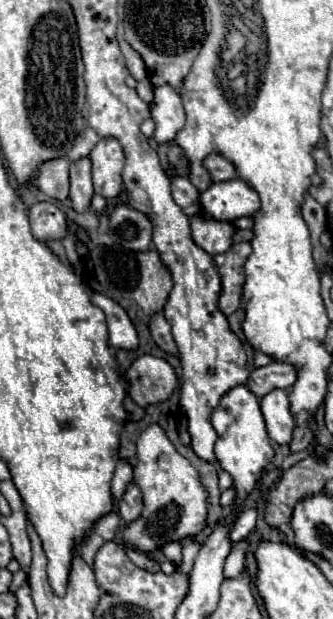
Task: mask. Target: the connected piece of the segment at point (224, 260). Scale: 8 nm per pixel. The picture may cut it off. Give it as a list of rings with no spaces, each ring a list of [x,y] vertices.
[[[240,242],[240,244],[232,244],[228,252],[214,256],[214,264],[218,268],[220,282],[222,282],[218,308],[226,316],[238,308],[236,304],[240,298],[240,288],[244,284],[244,260],[250,256],[250,252],[252,252],[250,242]]]

